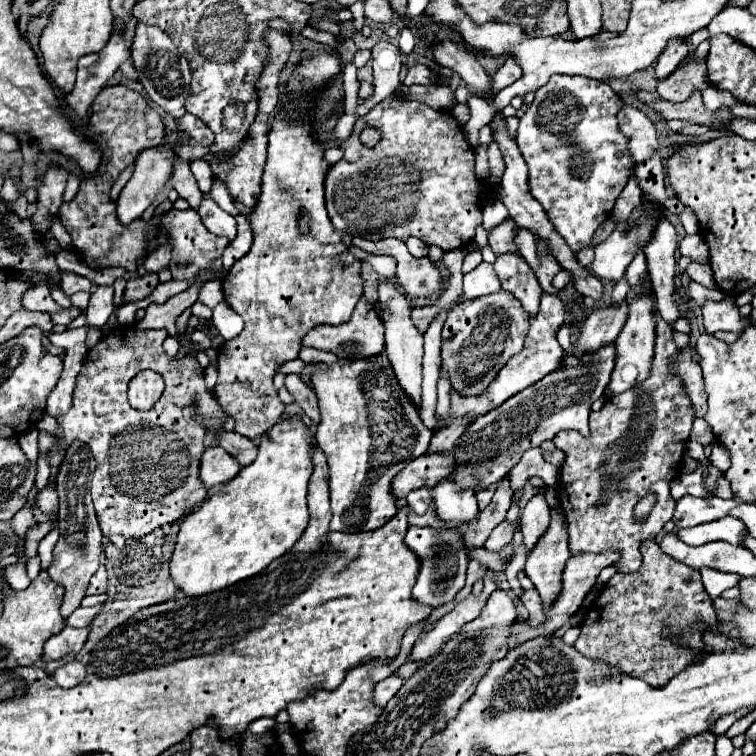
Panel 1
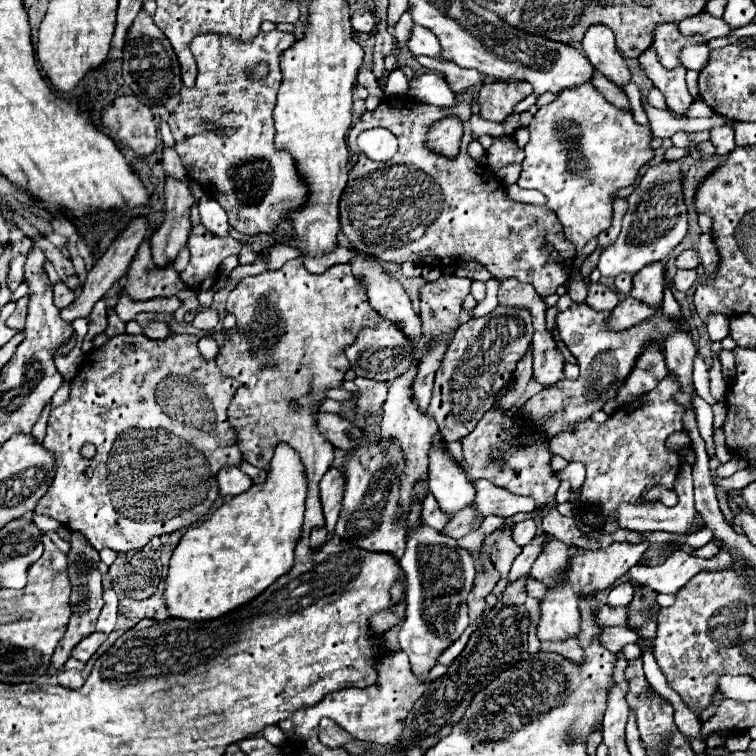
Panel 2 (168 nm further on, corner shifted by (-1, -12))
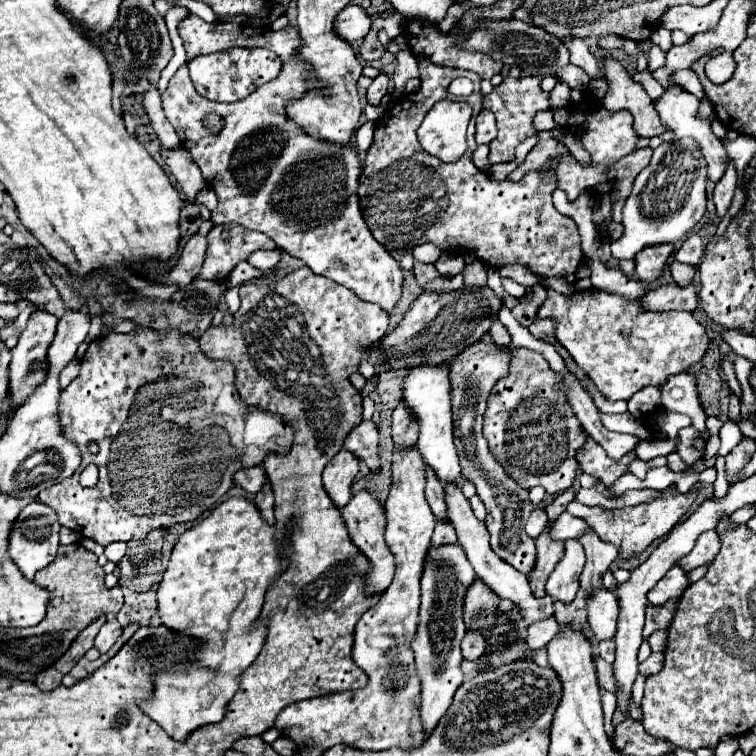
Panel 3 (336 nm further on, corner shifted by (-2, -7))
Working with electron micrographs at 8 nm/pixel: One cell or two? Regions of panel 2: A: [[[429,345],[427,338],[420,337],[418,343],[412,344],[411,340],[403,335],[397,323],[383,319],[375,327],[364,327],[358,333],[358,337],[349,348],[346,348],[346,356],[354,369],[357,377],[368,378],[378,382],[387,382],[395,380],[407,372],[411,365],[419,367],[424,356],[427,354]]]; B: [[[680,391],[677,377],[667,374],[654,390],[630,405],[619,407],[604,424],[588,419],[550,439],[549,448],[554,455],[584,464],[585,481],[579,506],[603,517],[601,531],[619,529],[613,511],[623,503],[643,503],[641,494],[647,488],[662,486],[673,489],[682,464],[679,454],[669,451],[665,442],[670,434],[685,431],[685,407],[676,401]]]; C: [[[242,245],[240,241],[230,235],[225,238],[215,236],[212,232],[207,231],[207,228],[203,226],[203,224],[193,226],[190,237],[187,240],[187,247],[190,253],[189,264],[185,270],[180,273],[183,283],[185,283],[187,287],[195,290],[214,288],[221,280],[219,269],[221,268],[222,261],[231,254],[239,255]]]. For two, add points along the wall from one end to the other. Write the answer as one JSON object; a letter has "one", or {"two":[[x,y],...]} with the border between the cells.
{"A":"one","B":"one","C":"one"}

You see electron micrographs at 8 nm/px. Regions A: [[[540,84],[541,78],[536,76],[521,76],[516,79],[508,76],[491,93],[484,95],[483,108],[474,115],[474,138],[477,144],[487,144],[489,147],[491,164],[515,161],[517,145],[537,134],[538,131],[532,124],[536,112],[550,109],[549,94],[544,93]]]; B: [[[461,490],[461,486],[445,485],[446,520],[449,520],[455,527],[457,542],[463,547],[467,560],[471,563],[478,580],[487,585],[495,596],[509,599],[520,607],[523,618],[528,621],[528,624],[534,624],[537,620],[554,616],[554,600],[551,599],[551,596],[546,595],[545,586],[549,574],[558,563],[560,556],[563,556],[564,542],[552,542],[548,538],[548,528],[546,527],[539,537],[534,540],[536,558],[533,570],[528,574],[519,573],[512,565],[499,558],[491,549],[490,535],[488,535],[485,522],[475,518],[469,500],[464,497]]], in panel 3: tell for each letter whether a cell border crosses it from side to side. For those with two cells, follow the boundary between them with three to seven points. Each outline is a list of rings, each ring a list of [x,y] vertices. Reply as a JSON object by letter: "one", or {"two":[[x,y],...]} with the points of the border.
{"A":{"two":[[483,108],[487,108],[494,114],[497,129],[494,139],[487,145]]},"B":{"two":[[526,574],[530,591],[536,597],[545,595]]}}

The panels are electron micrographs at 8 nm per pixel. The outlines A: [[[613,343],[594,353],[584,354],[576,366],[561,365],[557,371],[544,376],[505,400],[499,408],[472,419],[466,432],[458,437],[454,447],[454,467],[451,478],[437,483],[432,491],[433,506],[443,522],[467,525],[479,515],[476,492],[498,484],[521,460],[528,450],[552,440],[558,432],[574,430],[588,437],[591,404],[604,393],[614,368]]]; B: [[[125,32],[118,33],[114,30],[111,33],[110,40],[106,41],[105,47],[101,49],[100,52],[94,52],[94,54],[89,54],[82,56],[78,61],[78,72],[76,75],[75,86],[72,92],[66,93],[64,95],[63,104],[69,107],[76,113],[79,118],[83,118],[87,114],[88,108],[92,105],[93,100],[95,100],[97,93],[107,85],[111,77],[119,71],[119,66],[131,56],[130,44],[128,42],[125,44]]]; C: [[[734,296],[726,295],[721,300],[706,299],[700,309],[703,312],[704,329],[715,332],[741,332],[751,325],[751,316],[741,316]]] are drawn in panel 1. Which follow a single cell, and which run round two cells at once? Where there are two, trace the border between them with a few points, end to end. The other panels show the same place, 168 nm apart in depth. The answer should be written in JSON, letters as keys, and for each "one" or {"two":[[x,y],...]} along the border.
{"A":{"two":[[451,477],[456,483],[464,488],[471,489],[475,493]]},"B":"one","C":"one"}

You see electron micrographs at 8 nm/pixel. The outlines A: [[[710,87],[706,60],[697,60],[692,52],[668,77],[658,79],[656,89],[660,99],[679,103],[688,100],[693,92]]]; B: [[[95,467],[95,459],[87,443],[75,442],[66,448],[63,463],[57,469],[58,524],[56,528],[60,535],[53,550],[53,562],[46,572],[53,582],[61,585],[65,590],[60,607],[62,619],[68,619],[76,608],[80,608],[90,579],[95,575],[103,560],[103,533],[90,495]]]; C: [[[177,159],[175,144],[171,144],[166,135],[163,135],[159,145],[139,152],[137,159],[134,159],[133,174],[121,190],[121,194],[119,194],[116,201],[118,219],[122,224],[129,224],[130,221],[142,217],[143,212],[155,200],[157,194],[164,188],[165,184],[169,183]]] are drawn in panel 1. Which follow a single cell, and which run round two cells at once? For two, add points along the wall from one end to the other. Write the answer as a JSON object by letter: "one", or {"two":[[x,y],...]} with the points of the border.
{"A":"one","B":"one","C":"one"}

